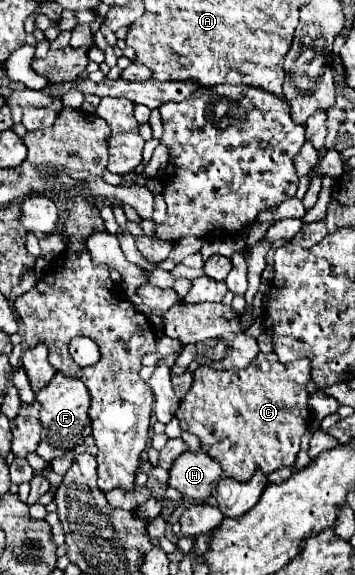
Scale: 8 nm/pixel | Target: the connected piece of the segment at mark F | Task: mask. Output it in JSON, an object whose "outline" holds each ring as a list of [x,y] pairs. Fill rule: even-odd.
{"outline":[[[56,374],[54,380],[48,384],[48,388],[42,390],[40,394],[36,394],[36,400],[42,404],[42,410],[40,410],[42,442],[36,452],[42,460],[52,462],[54,458],[60,458],[60,456],[72,452],[76,446],[80,446],[84,442],[86,436],[90,436],[90,432],[92,432],[90,418],[88,418],[90,394],[80,380]]]}

